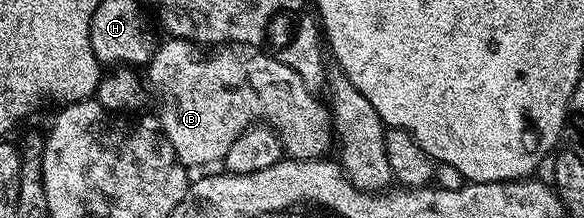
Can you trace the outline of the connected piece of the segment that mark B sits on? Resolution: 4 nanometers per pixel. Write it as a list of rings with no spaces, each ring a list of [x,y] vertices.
[[[167,37],[160,42],[159,48],[156,49],[155,56],[152,57],[150,63],[146,64],[145,75],[146,82],[149,84],[150,94],[156,95],[159,98],[159,123],[161,134],[171,148],[174,149],[176,157],[179,162],[188,169],[194,167],[203,167],[199,169],[207,169],[210,163],[222,164],[226,160],[229,149],[233,149],[233,141],[237,141],[237,137],[241,137],[243,132],[247,131],[253,126],[263,124],[271,128],[275,132],[275,136],[279,139],[279,144],[284,149],[284,152],[293,159],[318,159],[326,156],[327,150],[332,150],[333,147],[333,128],[331,125],[331,116],[328,108],[322,102],[315,100],[316,92],[307,86],[305,81],[301,81],[301,77],[297,77],[297,73],[293,73],[293,69],[289,69],[289,65],[283,63],[282,58],[271,55],[242,55],[242,50],[239,49],[215,49],[211,56],[207,56],[206,50],[200,49],[196,44],[191,43],[187,39],[177,39],[174,37]]]

